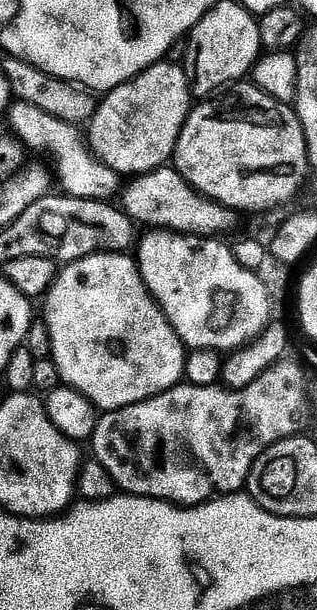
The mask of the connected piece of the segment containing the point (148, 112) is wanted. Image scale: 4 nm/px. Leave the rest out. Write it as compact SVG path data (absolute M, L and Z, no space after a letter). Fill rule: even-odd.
M163 60L158 65L147 68L143 74L136 75L130 82L109 91L99 101L98 110L92 121L88 123L88 131L90 130L88 142L92 147L93 157L102 166L114 170L119 176L151 174L154 170L163 169L173 159L186 118L192 109L190 83L191 79L187 71L185 74L180 67L173 66L170 60Z

